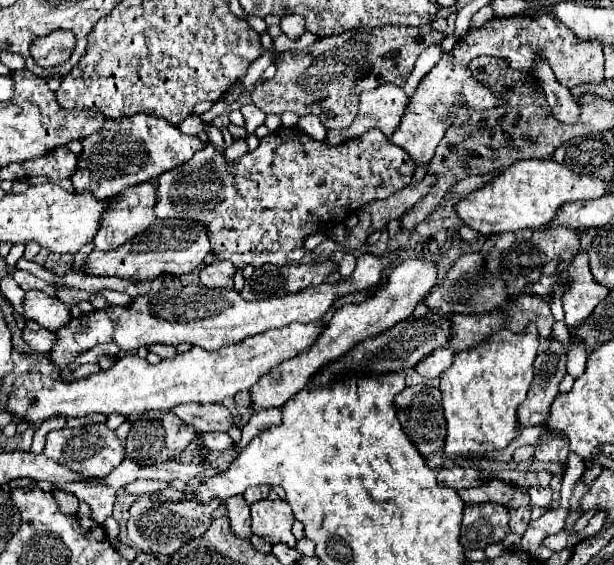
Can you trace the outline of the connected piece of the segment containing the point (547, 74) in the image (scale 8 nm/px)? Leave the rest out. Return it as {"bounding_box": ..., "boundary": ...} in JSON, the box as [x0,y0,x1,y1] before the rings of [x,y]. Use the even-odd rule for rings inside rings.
{"bounding_box":[536,57,578,123],"boundary":[[[538,57],[536,59],[536,77],[538,77],[538,83],[540,87],[544,89],[546,93],[546,99],[554,111],[554,117],[562,123],[574,123],[578,119],[578,105],[574,103],[574,97],[570,93],[570,89],[562,87],[556,77],[554,77],[554,71],[550,69],[550,65]]]}

